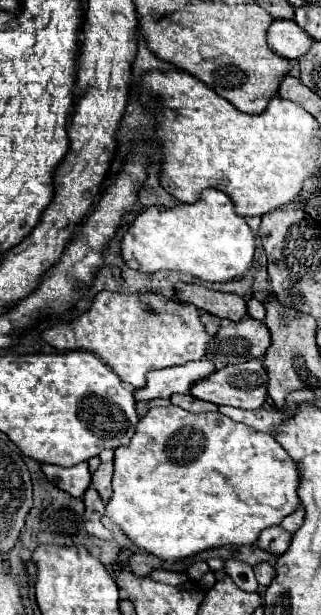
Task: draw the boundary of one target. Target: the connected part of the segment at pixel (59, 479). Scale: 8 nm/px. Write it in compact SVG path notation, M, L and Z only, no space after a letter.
M81 462L81 464L71 466L71 468L41 464L41 470L49 482L57 484L57 488L69 492L75 498L81 498L91 484L91 472L87 468L87 462Z

